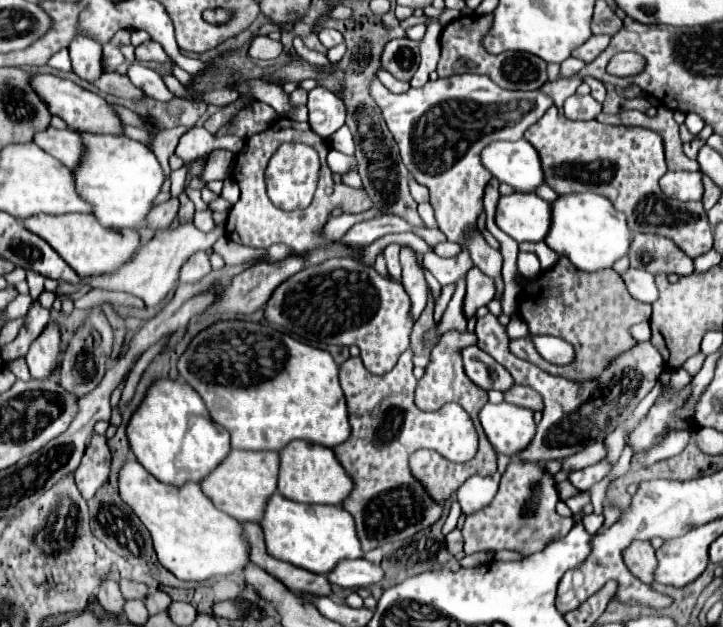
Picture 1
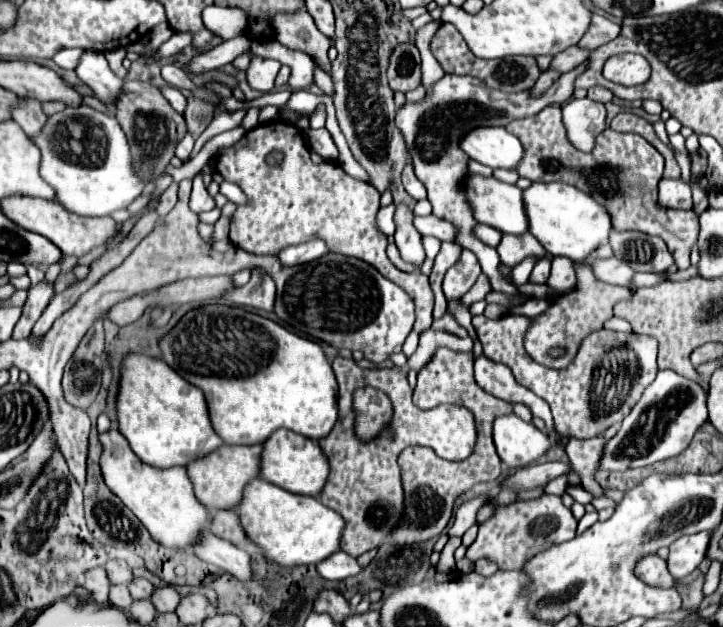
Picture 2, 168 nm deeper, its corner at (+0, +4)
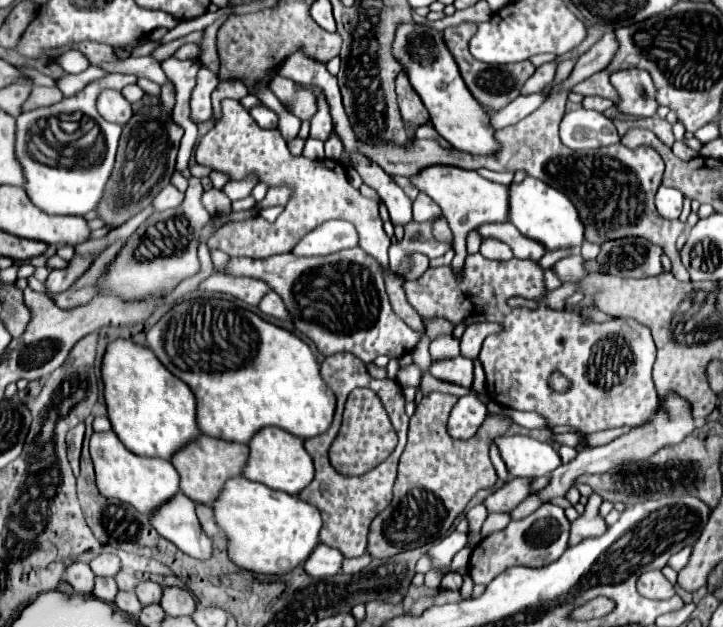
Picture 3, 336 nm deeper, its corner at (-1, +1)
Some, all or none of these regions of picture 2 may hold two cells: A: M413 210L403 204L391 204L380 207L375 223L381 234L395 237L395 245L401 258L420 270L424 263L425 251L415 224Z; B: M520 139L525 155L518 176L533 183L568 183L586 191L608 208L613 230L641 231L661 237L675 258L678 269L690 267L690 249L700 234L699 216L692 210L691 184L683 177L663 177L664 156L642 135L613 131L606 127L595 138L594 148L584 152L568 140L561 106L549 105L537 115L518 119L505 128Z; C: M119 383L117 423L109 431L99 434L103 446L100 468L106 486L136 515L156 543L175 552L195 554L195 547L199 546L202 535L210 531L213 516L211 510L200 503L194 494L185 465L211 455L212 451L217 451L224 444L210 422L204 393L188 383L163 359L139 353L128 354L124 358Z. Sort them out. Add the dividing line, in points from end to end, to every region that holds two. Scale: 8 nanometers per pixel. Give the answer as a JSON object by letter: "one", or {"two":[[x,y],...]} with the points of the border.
{"A":{"two":[[396,204],[394,220],[393,235]]},"B":{"two":[[663,177],[657,186],[659,203],[662,206],[672,208],[691,209]]},"C":{"two":[[116,425],[129,447],[144,462],[157,468],[168,468],[177,465],[184,466]]}}

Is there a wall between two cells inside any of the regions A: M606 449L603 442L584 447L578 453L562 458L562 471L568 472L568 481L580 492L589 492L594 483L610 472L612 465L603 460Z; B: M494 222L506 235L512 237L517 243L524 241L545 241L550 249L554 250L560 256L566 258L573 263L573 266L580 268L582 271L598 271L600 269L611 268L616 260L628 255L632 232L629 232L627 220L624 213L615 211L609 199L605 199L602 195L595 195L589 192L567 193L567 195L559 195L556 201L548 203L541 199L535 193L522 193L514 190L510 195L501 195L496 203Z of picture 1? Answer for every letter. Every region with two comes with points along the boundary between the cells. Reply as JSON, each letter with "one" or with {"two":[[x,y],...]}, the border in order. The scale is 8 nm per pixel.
{"A":{"two":[[602,460],[585,466],[569,473]]},"B":{"two":[[550,203],[550,218],[543,240]]}}

